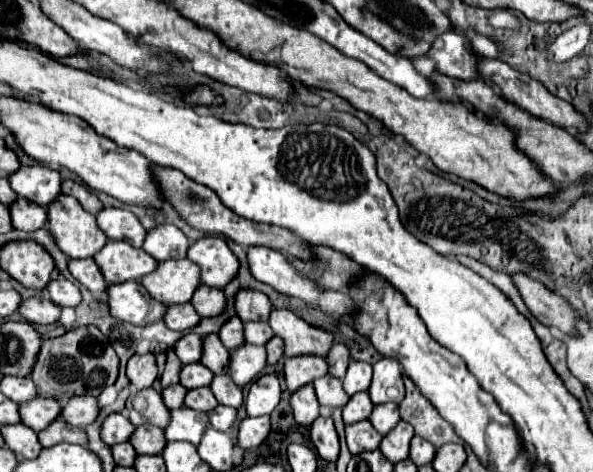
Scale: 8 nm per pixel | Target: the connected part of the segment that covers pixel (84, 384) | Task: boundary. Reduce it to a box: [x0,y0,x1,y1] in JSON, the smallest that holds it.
[31,325,119,405]

